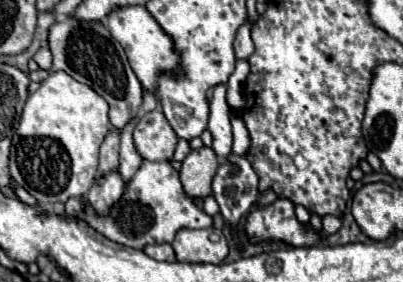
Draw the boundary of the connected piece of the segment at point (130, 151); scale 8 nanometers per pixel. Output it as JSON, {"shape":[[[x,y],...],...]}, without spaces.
{"shape":[[[136,116],[136,120],[128,122],[128,128],[124,128],[122,142],[120,142],[120,166],[118,168],[120,168],[120,174],[124,176],[126,182],[134,176],[134,172],[142,164],[142,158],[140,158],[140,154],[136,152],[136,148],[132,144],[132,130],[134,130],[136,124],[138,124],[138,116]]]}

